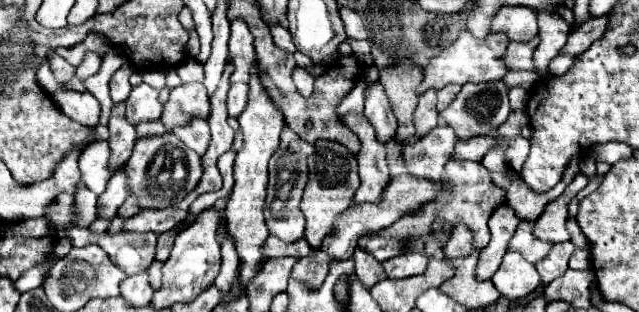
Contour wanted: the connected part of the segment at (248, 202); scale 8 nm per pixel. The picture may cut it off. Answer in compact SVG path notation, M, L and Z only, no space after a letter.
M257 62L253 64L251 70L251 80L249 80L249 100L245 110L239 114L239 124L243 132L243 148L237 152L235 160L235 186L233 194L227 200L225 216L227 216L227 230L235 240L237 254L241 258L239 266L239 284L245 288L251 278L257 272L257 266L263 262L261 248L269 236L267 226L263 224L263 204L265 204L265 194L267 194L267 164L273 152L279 148L279 136L285 126L283 112L275 108L275 102L269 98L265 92L261 80L259 80L259 70Z

